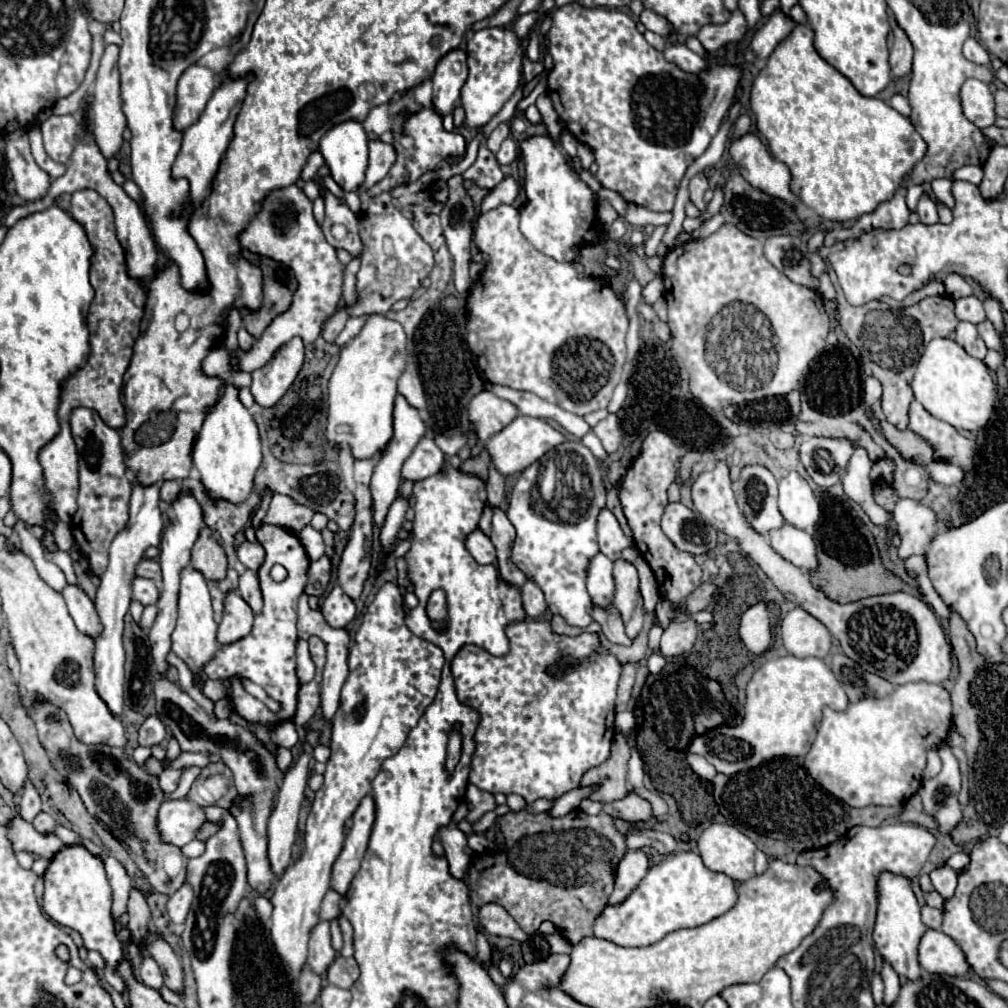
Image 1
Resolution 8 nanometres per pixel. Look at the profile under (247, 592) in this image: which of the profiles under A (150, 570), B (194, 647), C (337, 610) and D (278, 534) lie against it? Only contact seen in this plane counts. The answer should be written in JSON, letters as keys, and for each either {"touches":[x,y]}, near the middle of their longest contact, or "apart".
{"A":"apart","B":"apart","C":"apart","D":{"touches":[261,593]}}

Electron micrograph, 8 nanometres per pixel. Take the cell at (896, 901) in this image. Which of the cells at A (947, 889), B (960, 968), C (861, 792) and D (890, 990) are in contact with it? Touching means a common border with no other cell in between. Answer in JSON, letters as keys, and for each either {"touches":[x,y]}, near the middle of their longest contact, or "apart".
{"A":"apart","B":{"touches":[917,952]},"C":"apart","D":{"touches":[892,969]}}

